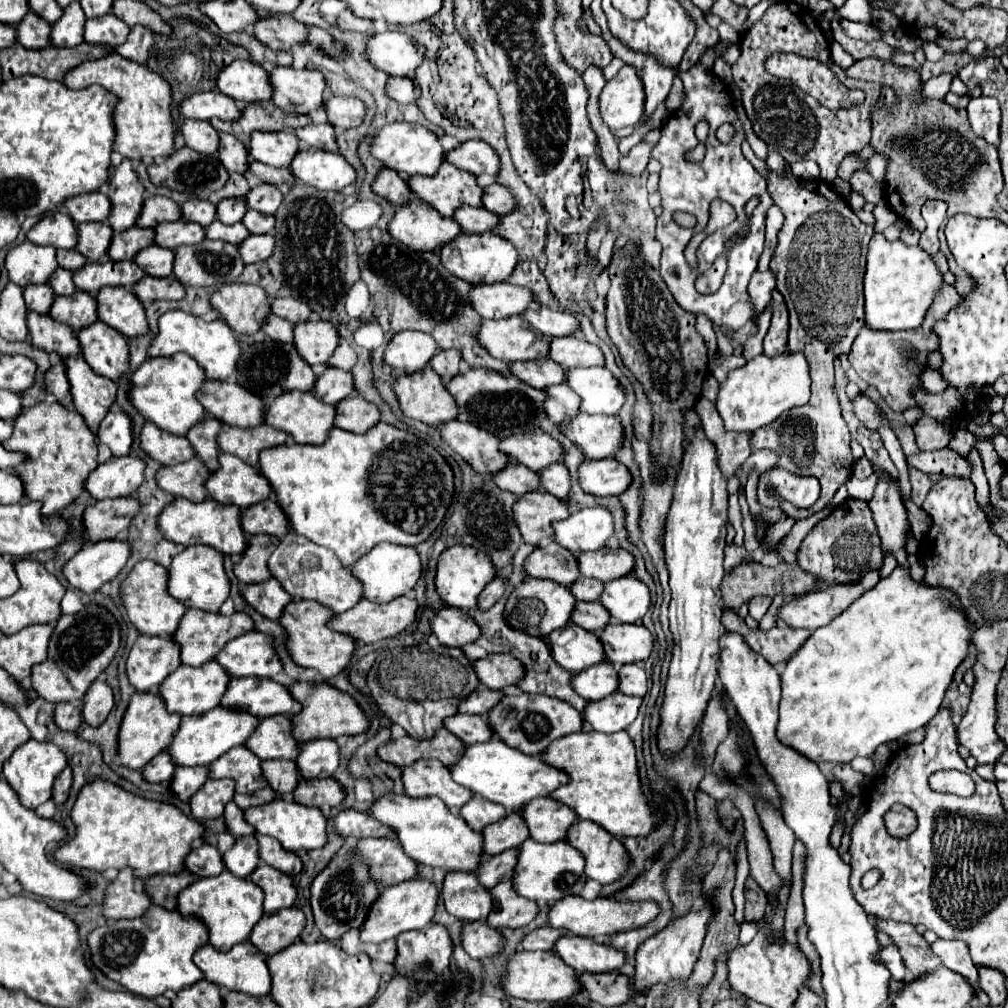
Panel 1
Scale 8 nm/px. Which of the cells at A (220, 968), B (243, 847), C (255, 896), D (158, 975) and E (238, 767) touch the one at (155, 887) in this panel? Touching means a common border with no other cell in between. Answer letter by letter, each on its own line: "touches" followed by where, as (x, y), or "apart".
A: apart
B: apart
C: touches (183, 890)
D: touches (162, 907)
E: apart

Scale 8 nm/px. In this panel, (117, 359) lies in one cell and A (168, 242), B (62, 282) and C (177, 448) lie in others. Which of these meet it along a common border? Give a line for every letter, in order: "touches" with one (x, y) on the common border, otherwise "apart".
A: apart
B: apart
C: apart

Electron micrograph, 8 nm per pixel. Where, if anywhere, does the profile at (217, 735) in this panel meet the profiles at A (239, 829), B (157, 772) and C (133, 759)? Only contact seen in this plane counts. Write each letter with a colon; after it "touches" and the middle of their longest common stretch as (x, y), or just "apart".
A: apart
B: touches (169, 757)
C: touches (171, 735)

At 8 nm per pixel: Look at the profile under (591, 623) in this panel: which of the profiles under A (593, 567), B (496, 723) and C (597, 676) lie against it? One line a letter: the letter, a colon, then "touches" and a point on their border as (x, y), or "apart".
A: apart
B: apart
C: apart

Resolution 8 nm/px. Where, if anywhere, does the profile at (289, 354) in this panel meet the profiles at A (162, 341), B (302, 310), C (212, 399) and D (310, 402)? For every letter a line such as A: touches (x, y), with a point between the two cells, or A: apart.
A: touches (237, 359)
B: apart
C: touches (249, 391)
D: touches (288, 391)

